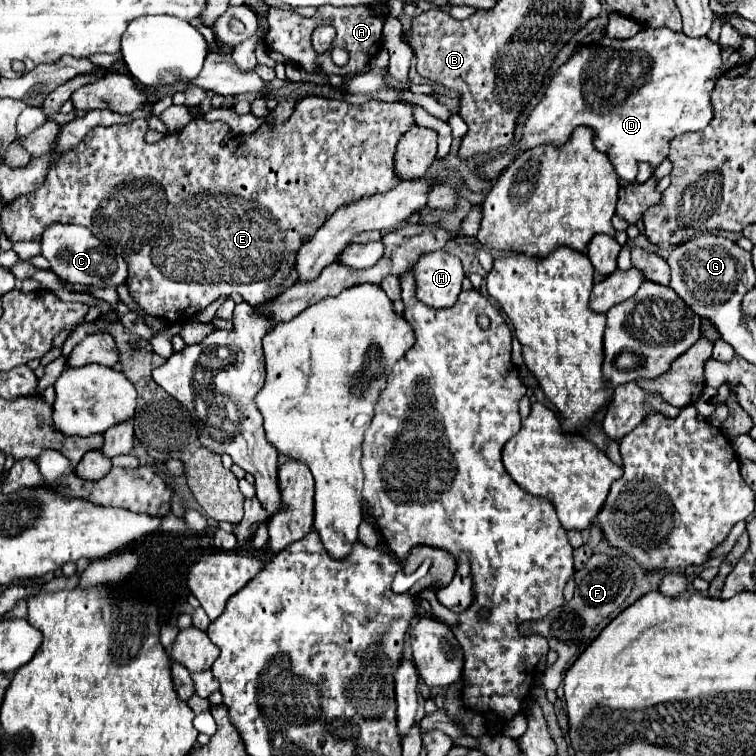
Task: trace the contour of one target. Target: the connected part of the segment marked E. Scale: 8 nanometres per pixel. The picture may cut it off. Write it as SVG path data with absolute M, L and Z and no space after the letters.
M306 97L296 103L294 113L284 123L266 123L250 135L232 137L232 139L224 141L224 145L220 143L220 147L216 147L216 141L214 141L214 123L208 123L204 119L192 119L182 131L164 137L156 145L150 145L144 141L146 119L134 119L132 123L126 123L126 125L94 127L78 147L74 147L70 153L66 153L52 165L52 169L48 171L46 183L40 189L18 197L8 207L4 207L2 231L8 235L8 239L12 243L16 243L16 241L40 239L40 227L48 227L50 223L76 223L76 225L88 227L100 241L108 243L110 247L114 247L116 251L122 253L122 257L128 265L126 285L128 285L130 297L148 315L154 315L158 319L176 321L180 317L192 317L192 315L200 313L202 309L206 309L210 303L214 303L218 297L230 295L234 291L238 295L242 295L242 299L246 303L258 305L268 299L274 299L280 293L282 283L290 285L290 279L296 279L296 277L292 277L294 253L302 247L302 243L306 239L310 239L324 225L324 219L328 219L328 215L332 215L332 211L346 207L348 203L354 203L356 199L390 191L402 182L394 175L394 151L396 151L400 137L408 131L408 127L412 123L414 121L412 121L410 107L406 103L398 103L398 101L386 103L386 101L372 99L362 105L352 105L342 99Z

